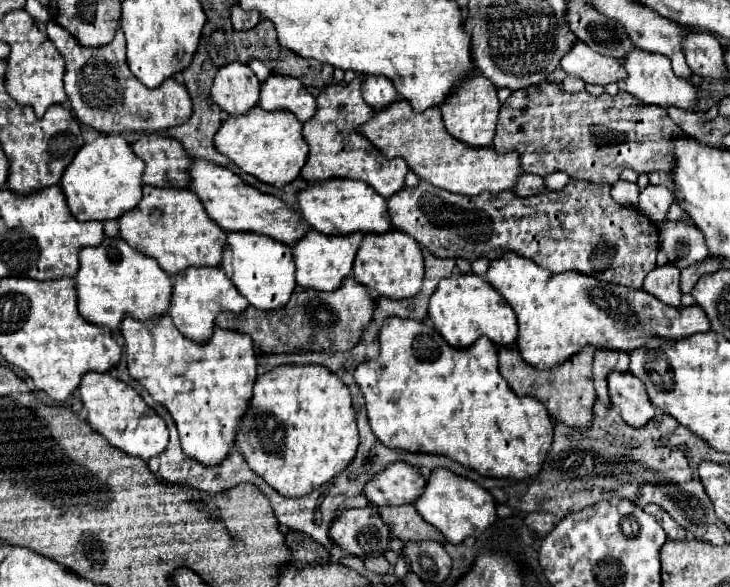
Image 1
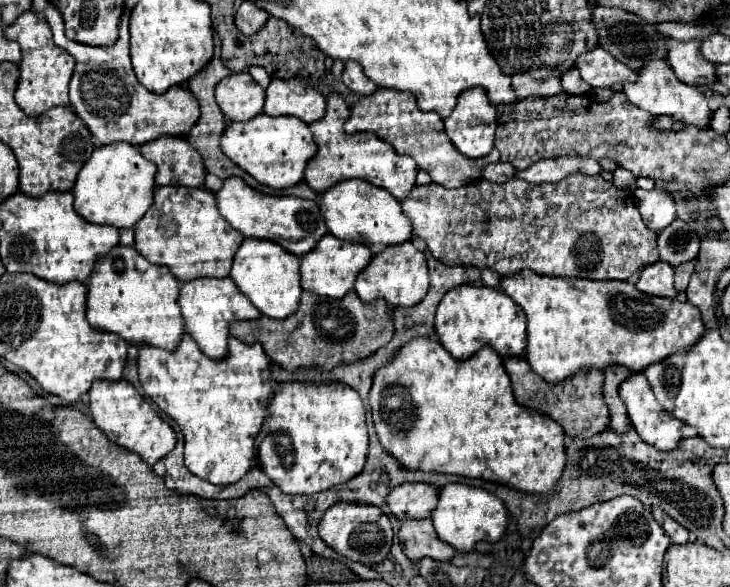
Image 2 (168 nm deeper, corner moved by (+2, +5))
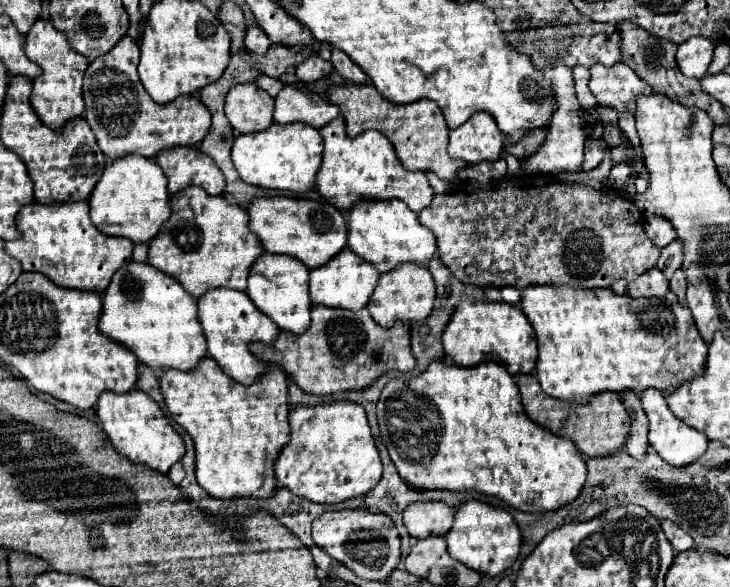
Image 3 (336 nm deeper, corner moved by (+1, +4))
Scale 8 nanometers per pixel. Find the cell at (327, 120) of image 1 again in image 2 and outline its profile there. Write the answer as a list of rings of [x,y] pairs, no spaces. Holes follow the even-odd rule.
[[[332,93],[328,97],[328,111],[326,111],[324,119],[310,123],[314,139],[318,143],[318,153],[308,161],[304,181],[316,193],[324,193],[340,181],[364,179],[364,181],[368,181],[376,187],[382,187],[382,189],[390,191],[398,201],[404,201],[410,195],[412,187],[416,185],[416,173],[418,173],[416,161],[408,155],[398,155],[390,143],[386,143],[378,137],[362,141],[356,135],[348,135],[342,129],[348,115],[350,115],[348,103],[338,93]]]

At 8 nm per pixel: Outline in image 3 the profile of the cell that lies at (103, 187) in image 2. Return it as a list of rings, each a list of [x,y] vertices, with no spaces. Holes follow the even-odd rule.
[[[129,154],[105,166],[89,200],[89,216],[95,228],[107,236],[123,236],[131,242],[149,242],[169,218],[169,192],[165,174],[153,158]]]

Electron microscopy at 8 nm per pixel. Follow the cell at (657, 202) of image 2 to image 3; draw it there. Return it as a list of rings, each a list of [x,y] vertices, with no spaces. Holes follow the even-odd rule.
[[[653,214],[653,216],[647,218],[645,232],[647,232],[647,236],[649,236],[657,246],[661,246],[661,248],[663,248],[665,244],[669,244],[669,240],[675,240],[675,238],[677,238],[677,232],[673,230],[673,224],[671,224],[667,218],[659,216],[659,214]]]

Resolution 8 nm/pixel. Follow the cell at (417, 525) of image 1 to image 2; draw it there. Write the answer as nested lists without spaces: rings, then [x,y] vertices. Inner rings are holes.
[[[406,519],[400,527],[400,545],[408,559],[420,561],[420,559],[436,559],[436,561],[450,561],[456,551],[442,543],[434,531],[432,519]]]

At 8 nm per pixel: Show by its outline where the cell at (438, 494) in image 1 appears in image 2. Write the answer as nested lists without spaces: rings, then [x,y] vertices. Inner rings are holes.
[[[450,483],[440,489],[438,507],[436,511],[432,511],[432,521],[436,533],[440,535],[440,539],[444,539],[444,543],[456,547],[456,551],[460,553],[472,553],[478,541],[496,543],[502,539],[508,527],[508,513],[504,503],[496,495],[478,487]]]

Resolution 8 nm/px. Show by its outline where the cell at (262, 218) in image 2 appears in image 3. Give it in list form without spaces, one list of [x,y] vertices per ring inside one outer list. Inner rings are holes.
[[[255,198],[247,204],[249,230],[259,238],[265,252],[287,254],[301,260],[305,266],[315,268],[335,256],[345,244],[345,216],[341,210],[327,202],[305,198]]]

